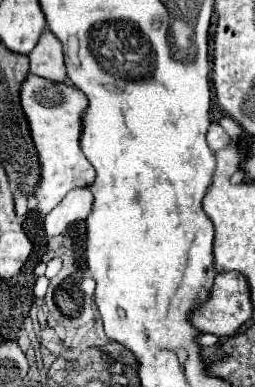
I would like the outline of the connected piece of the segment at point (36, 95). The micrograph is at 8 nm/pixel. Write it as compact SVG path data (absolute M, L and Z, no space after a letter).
M28 74L26 80L20 86L20 104L28 120L30 136L34 142L34 148L38 152L38 164L40 164L40 178L38 186L34 188L36 198L36 212L38 222L44 220L44 216L74 188L90 186L94 180L94 168L82 154L78 146L78 138L82 132L82 110L86 106L84 94L78 94L72 84L68 82L50 82L46 78Z

